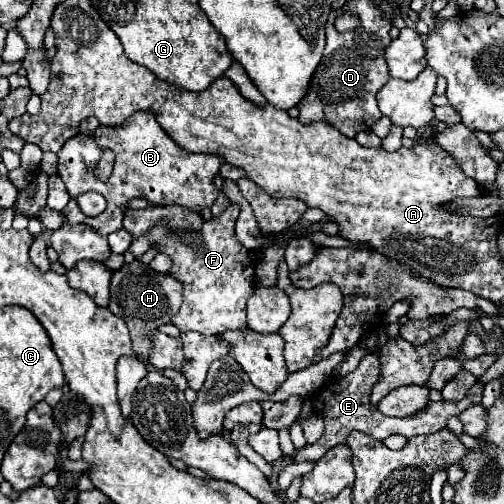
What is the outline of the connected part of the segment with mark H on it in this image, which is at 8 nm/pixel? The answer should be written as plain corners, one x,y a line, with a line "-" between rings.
133,260
131,264
125,264
113,272
109,310
115,316
123,318
123,322
131,330
131,342
135,346
135,352
141,358
147,358
147,350
151,348
149,332
155,332
161,324
169,324
171,316
177,314
181,300
183,300
181,282
177,282
175,278
167,278
167,274
149,270
147,264

